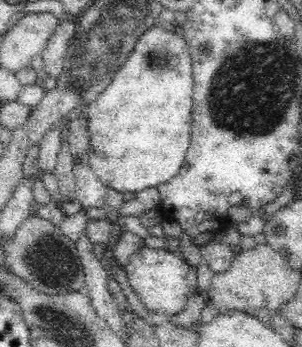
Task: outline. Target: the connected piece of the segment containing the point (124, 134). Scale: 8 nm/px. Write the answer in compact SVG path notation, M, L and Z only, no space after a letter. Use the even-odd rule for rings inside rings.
M165 20L138 38L134 50L110 84L93 102L85 106L84 116L87 119L91 148L84 158L108 188L121 193L135 193L162 185L178 174L190 144L192 70L188 43Z

